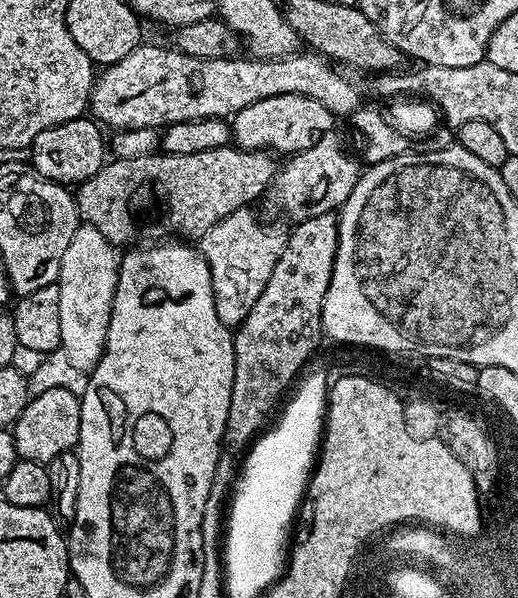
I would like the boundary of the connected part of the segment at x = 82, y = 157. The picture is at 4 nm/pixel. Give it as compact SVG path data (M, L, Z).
M87 116L45 128L45 132L38 134L29 147L29 162L34 173L60 184L78 184L89 180L105 165L106 154L109 154L108 147L107 150L103 147L102 132L100 123Z

